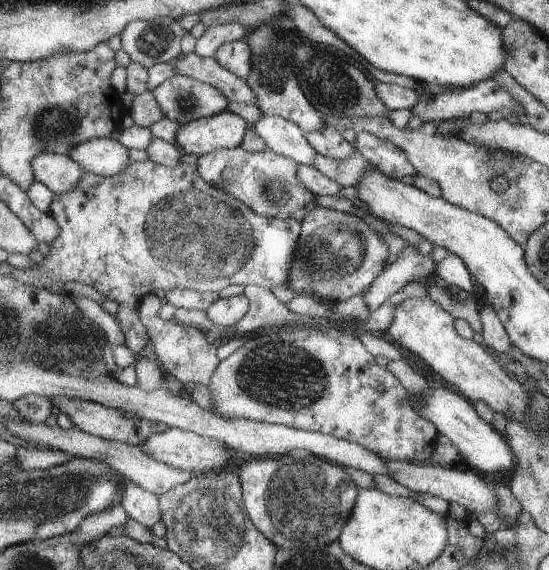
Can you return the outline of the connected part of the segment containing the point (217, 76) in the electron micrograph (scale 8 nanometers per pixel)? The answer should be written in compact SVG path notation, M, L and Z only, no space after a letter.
M192 52L179 54L177 58L178 60L172 64L177 75L185 75L215 87L229 102L247 102L256 105L256 96L250 91L248 84L221 68L213 57L200 57Z

